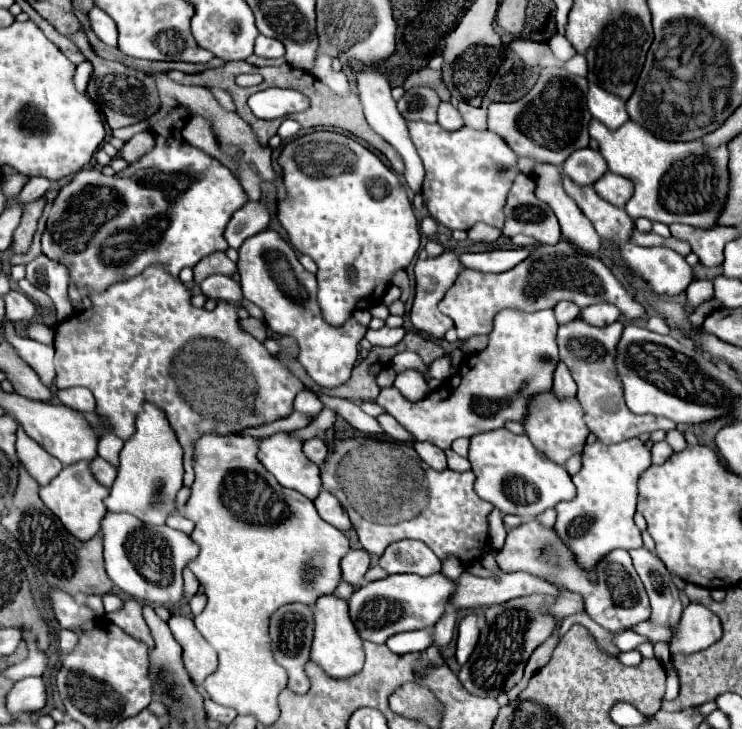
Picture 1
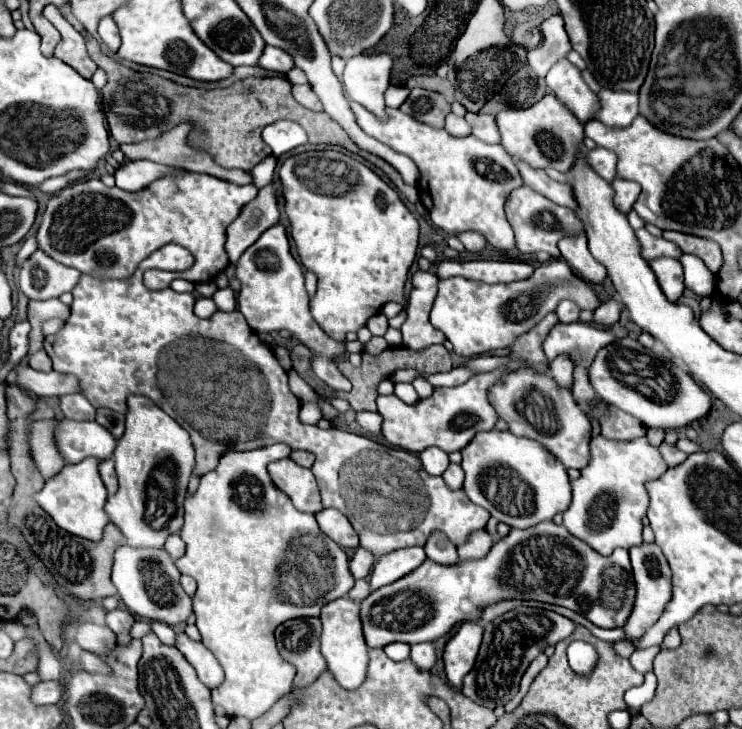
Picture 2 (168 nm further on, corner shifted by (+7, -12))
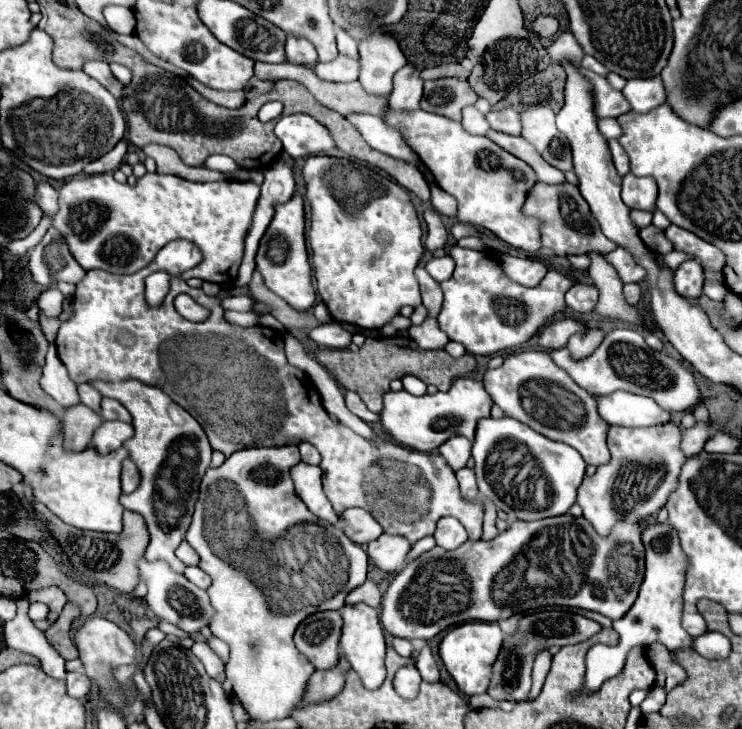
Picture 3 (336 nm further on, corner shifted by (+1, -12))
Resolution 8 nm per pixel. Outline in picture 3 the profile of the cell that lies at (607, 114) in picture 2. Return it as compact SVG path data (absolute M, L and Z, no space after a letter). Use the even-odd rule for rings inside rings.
M661 76L655 78L633 78L623 88L633 112L649 112L651 108L665 102L665 86Z

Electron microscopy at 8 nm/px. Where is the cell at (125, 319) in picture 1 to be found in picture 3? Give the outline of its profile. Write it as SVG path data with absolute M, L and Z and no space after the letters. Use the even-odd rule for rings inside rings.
M175 240L167 244L147 268L135 274L111 274L105 270L89 270L87 276L77 284L77 292L71 298L73 316L61 324L55 340L61 362L65 356L65 368L69 372L69 378L75 384L93 382L93 380L121 382L127 378L137 378L145 384L159 386L177 404L181 404L183 408L187 408L191 414L199 418L199 424L205 428L213 450L221 450L225 456L231 456L237 450L253 448L253 446L279 446L279 444L283 446L283 444L299 444L305 440L311 442L321 455L319 466L323 471L323 488L337 516L341 516L343 510L353 507L371 510L371 514L379 520L385 532L407 536L411 544L435 532L435 516L455 516L465 526L471 540L481 538L483 534L481 498L477 498L475 502L465 502L461 498L455 472L441 454L415 452L411 448L403 448L387 440L367 442L351 428L343 426L339 420L333 420L325 412L321 404L321 396L317 388L311 384L309 376L287 362L281 332L265 326L239 328L227 324L223 320L221 298L207 296L201 288L191 288L181 278L181 274L197 266L199 260L201 260L201 252L199 248L195 248L195 244L185 240ZM157 270L165 270L171 276L171 290L161 308L151 308L145 302L143 282L149 274ZM179 294L189 294L195 302L209 308L211 312L209 318L205 322L189 322L181 318L181 314L173 306L173 300ZM275 398L277 398L277 432L275 432Z

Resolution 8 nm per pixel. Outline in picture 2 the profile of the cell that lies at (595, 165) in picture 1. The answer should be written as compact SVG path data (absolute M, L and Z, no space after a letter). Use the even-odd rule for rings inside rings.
M593 148L591 152L585 154L585 162L607 182L613 182L615 178L615 162L617 158L613 152L607 152L605 148Z

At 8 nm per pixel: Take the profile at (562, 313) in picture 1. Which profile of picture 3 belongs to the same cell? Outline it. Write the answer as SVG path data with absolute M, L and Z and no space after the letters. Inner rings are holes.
M573 284L565 294L567 310L581 316L589 314L599 300L599 290L593 284Z

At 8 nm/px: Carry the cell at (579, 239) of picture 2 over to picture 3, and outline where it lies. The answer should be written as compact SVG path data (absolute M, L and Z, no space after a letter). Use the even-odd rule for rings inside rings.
M589 254L591 256L591 268L589 276L593 278L595 286L599 288L599 302L595 306L595 314L605 318L617 318L635 326L645 326L643 314L637 306L627 304L623 296L623 282L617 274L617 270L601 256L601 254Z

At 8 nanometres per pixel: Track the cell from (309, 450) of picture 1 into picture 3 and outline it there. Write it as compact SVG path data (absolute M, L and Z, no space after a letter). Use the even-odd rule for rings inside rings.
M301 442L299 444L299 450L301 450L301 460L307 462L307 464L319 464L321 462L321 456L317 452L317 448L309 442Z

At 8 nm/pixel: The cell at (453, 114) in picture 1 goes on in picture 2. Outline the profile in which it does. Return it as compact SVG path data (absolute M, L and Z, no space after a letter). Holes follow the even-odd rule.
M447 114L447 118L445 118L445 130L447 130L451 136L457 136L457 138L471 134L471 128L469 128L469 124L465 122L465 118L459 118L459 116L455 116L455 114Z

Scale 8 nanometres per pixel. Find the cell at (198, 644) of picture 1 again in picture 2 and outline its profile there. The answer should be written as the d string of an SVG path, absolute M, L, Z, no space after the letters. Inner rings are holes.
M179 632L175 636L175 646L187 658L187 662L195 668L197 678L207 688L215 688L217 684L221 684L223 670L221 670L219 662L215 660L215 656L207 648L203 648L201 642L195 642L185 632Z

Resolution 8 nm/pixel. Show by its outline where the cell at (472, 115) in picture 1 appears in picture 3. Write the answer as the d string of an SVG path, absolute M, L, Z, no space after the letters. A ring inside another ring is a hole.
M503 108L503 110L493 110L487 114L487 120L493 130L507 132L507 134L521 134L521 118L519 112L513 108Z

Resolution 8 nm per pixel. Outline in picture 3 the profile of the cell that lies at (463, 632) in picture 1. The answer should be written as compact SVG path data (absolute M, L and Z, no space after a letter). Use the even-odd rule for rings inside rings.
M465 622L455 626L443 636L439 644L439 656L463 694L473 696L473 694L487 692L491 682L491 666L501 652L503 640L505 640L505 634L497 622Z

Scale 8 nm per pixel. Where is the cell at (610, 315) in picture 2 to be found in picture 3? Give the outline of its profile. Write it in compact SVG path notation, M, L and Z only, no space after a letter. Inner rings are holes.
M635 282L625 284L623 292L625 292L625 296L627 296L627 302L629 302L629 304L637 304L637 302L639 302L639 298L641 298L641 284L635 284Z

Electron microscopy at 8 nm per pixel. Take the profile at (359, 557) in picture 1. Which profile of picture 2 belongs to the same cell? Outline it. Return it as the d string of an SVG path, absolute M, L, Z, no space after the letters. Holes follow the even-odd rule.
M357 548L357 552L353 554L351 562L349 562L349 572L355 580L359 578L367 578L373 570L373 564L375 564L375 558L371 552L365 552L363 548Z

